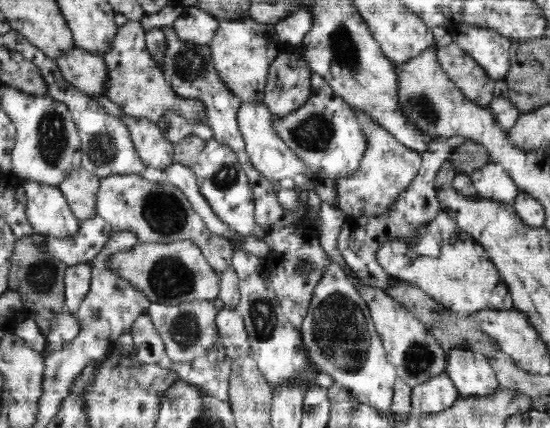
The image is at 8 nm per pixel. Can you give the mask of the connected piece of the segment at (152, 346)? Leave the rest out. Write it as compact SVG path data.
M147 312L140 314L133 321L129 333L134 341L133 356L140 364L157 363L163 365L169 362L164 341Z

